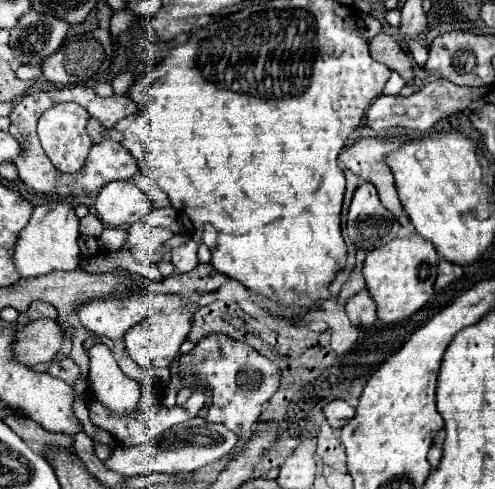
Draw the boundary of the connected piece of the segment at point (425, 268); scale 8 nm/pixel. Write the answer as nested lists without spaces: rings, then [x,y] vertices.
[[[418,233],[396,237],[388,245],[372,249],[364,261],[362,273],[366,279],[366,289],[376,303],[378,319],[386,323],[396,323],[420,311],[424,303],[432,297],[438,259],[440,257],[434,245],[430,241],[424,241]]]

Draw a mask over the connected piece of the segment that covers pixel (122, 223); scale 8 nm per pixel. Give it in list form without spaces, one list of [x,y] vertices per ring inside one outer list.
[[[112,181],[96,199],[96,213],[108,227],[126,227],[150,213],[150,201],[132,181]]]

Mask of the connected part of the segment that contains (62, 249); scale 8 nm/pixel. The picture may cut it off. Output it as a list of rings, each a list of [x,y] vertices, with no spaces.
[[[58,201],[50,205],[38,205],[32,213],[30,223],[22,229],[16,249],[14,249],[14,265],[20,275],[24,277],[38,277],[44,273],[54,271],[74,271],[80,267],[80,249],[78,249],[78,217],[70,203]]]

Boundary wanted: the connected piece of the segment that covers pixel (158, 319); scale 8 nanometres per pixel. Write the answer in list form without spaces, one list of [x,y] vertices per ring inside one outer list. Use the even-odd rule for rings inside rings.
[[[196,305],[180,307],[172,313],[150,313],[144,321],[140,321],[132,329],[128,329],[128,333],[124,335],[128,357],[134,363],[138,363],[140,367],[170,367],[172,359],[180,353],[180,345],[184,343],[188,331],[190,331],[194,307]]]

